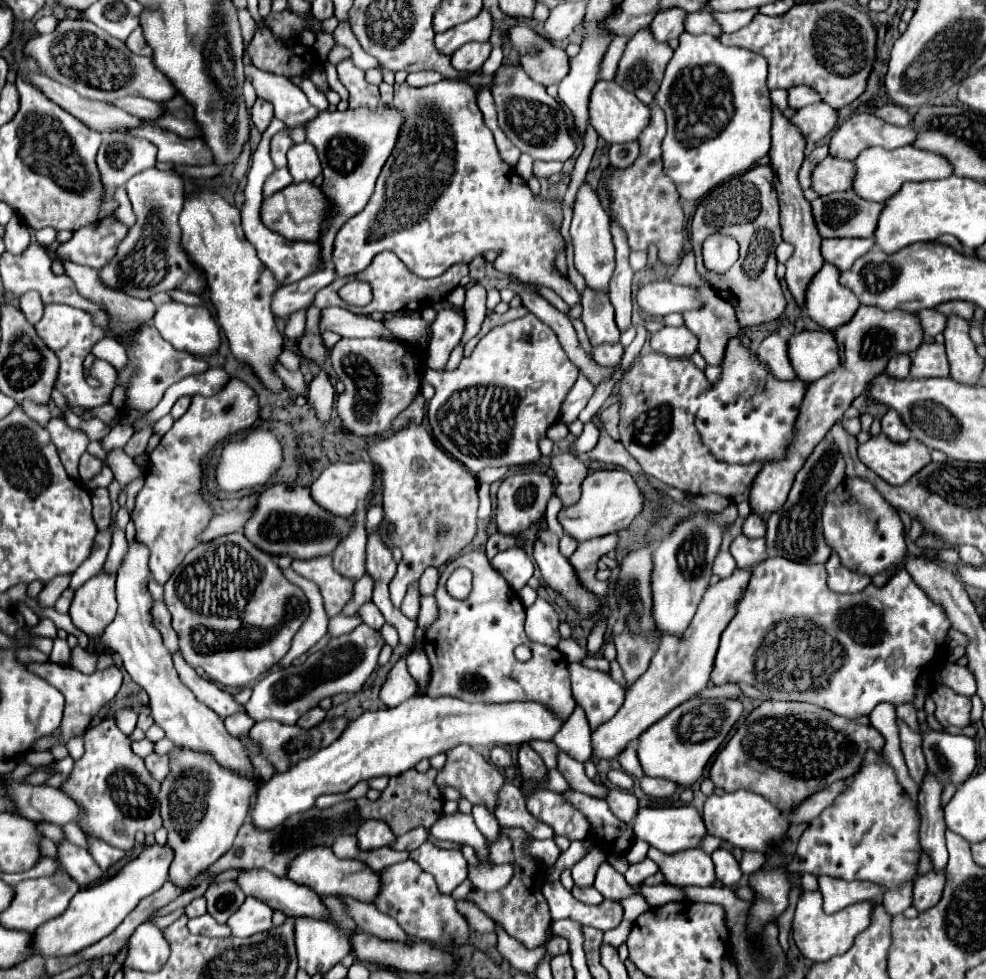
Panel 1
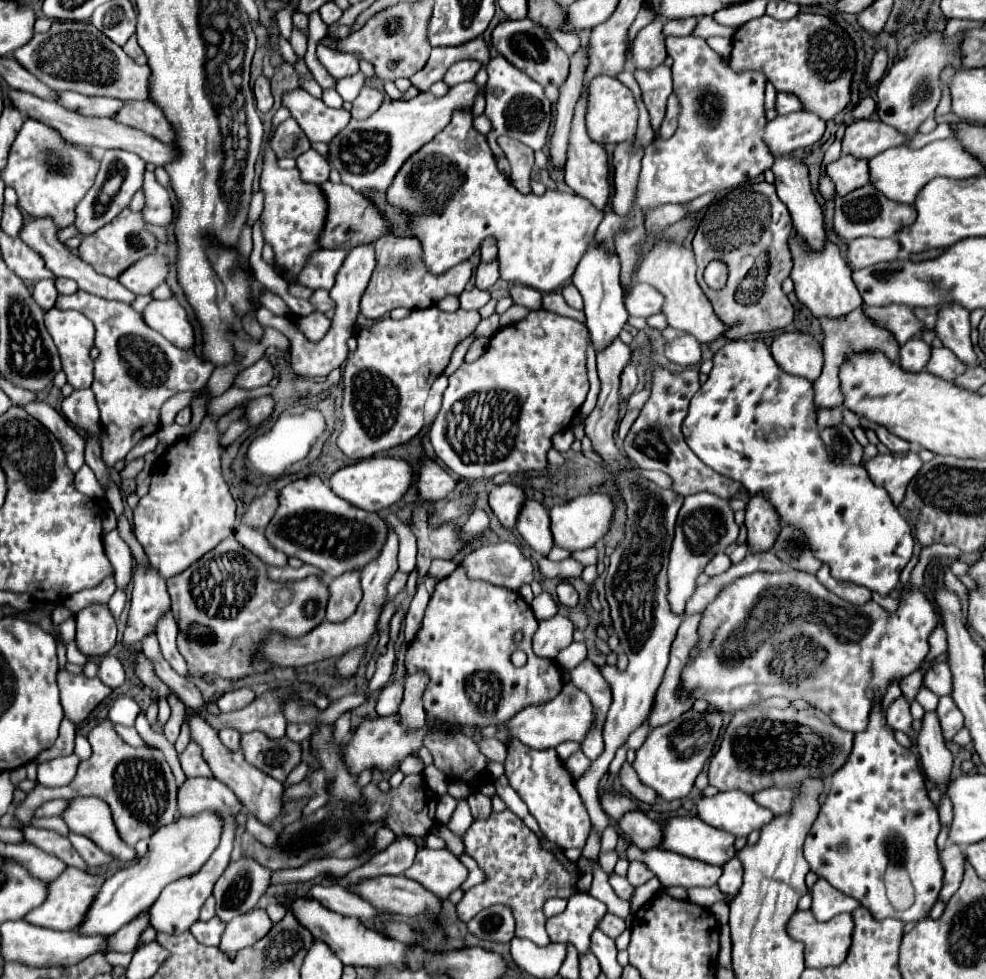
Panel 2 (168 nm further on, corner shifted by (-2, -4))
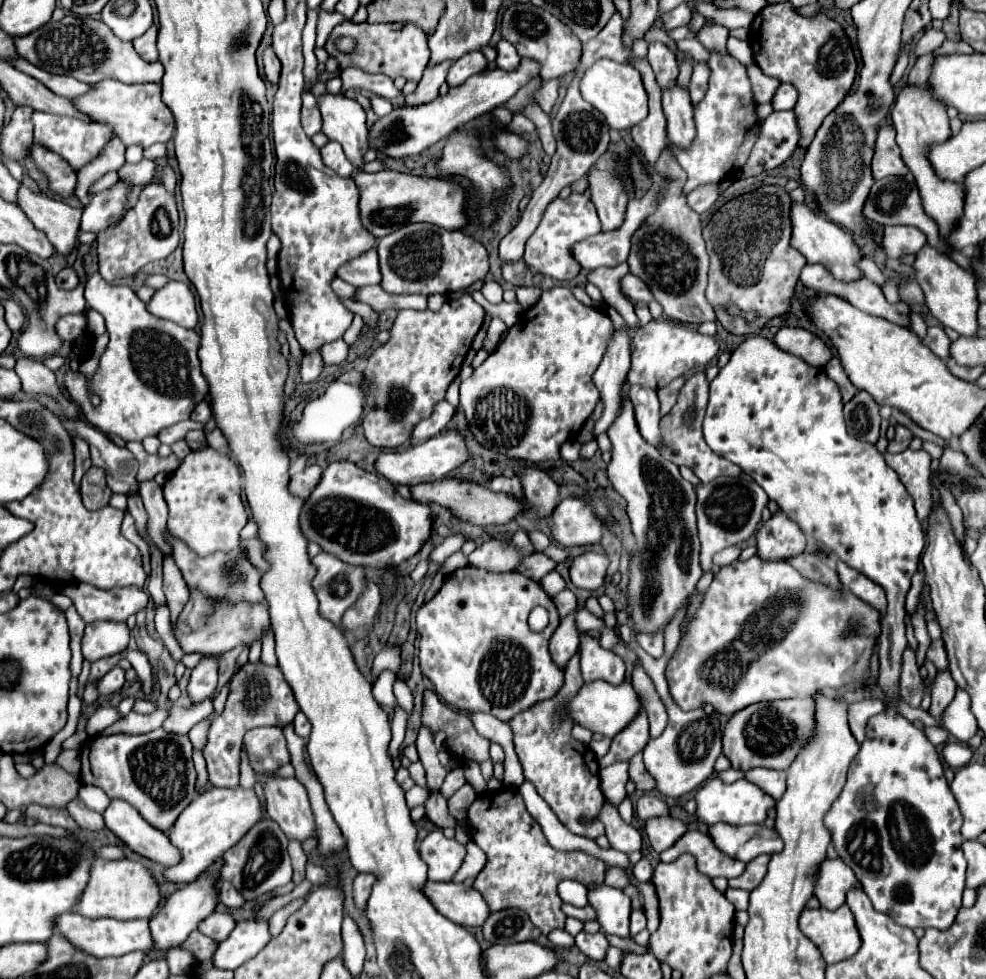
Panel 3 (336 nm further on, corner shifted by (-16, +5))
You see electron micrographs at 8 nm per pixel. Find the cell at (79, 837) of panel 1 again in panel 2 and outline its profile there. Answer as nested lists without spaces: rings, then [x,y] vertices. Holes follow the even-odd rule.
[[[60,816],[34,818],[32,824],[38,826],[38,828],[48,828],[48,830],[54,830],[54,832],[58,832],[58,834],[62,834],[62,836],[68,836],[68,828],[66,828],[66,824],[64,824],[64,820],[62,820]]]

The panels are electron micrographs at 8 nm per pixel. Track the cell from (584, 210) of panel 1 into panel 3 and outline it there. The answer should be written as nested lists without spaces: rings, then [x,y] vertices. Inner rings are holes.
[[[614,331],[608,351],[596,369],[592,381],[600,393],[602,415],[596,421],[596,433],[606,433],[610,427],[606,421],[616,421],[620,415],[620,393],[624,389],[626,373],[630,369],[630,339],[626,331]]]

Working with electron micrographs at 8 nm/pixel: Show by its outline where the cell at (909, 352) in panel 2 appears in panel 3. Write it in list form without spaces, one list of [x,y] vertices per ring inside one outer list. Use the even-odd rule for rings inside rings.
[[[930,327],[926,337],[922,339],[922,343],[942,361],[946,361],[946,357],[950,357],[950,339],[946,337],[942,327]]]

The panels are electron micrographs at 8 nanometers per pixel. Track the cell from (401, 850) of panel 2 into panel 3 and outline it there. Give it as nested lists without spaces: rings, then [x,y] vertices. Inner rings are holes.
[[[360,873],[356,879],[354,879],[354,903],[358,909],[366,909],[366,901],[370,897],[370,889],[374,885],[374,875],[366,875],[366,873]]]

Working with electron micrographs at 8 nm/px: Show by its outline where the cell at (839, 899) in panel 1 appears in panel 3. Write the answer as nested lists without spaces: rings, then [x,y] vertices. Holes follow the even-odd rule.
[[[824,859],[818,869],[816,881],[814,881],[814,895],[824,909],[834,911],[840,905],[844,905],[848,889],[854,887],[856,883],[858,881],[856,881],[852,869],[848,869],[848,865],[844,865],[844,861]]]

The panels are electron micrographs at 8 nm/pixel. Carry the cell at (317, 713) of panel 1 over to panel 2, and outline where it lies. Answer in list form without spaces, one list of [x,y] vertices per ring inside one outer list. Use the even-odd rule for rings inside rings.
[[[288,724],[288,730],[286,730],[286,736],[296,740],[296,742],[302,742],[302,740],[310,738],[312,734],[314,734],[312,724]]]

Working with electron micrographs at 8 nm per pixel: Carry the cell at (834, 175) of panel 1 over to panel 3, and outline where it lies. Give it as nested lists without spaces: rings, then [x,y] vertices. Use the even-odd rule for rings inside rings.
[[[884,123],[878,131],[876,147],[874,147],[874,159],[872,159],[872,173],[874,179],[882,179],[888,175],[904,175],[908,173],[908,167],[902,161],[900,147],[894,141],[894,127],[892,123]]]

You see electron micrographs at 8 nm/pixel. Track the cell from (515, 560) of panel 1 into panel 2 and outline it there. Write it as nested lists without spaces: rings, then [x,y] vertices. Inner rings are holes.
[[[512,542],[484,544],[472,554],[464,556],[462,564],[470,578],[486,580],[508,590],[520,590],[520,586],[534,580],[534,566]]]

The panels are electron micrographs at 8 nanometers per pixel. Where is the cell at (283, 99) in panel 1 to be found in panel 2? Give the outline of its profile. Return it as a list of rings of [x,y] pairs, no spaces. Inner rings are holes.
[[[294,88],[282,94],[282,106],[290,110],[290,116],[298,122],[310,142],[330,142],[351,119],[344,108],[328,108],[322,100],[310,96],[302,88]]]

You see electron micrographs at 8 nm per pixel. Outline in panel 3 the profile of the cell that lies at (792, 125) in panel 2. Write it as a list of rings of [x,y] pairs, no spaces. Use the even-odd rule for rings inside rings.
[[[774,111],[770,113],[760,127],[756,145],[742,167],[744,177],[760,175],[762,171],[772,171],[782,165],[788,157],[792,157],[798,147],[800,131],[796,125],[796,117],[792,111]]]

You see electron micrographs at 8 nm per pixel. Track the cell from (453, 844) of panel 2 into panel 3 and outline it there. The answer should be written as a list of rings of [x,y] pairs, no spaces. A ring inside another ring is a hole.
[[[430,793],[430,797],[426,799],[424,803],[426,807],[426,817],[440,829],[444,827],[454,827],[456,825],[456,819],[450,815],[448,807],[446,807],[446,799],[440,795],[440,793]]]

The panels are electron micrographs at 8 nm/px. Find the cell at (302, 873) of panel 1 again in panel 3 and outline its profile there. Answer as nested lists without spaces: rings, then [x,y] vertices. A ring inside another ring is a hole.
[[[428,881],[426,895],[432,905],[450,921],[464,927],[482,927],[490,917],[488,903],[476,889],[458,883],[434,883]]]

